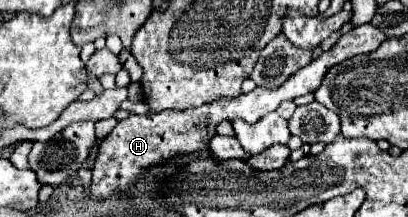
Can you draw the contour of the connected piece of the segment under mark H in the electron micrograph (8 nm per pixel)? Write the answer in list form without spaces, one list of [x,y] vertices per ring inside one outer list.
[[[370,23],[360,25],[360,27],[354,27],[352,31],[348,31],[346,35],[342,35],[340,41],[330,51],[312,59],[306,67],[296,71],[292,77],[288,77],[288,81],[284,81],[276,89],[256,87],[254,91],[244,93],[240,97],[220,99],[220,101],[214,101],[214,103],[208,103],[208,105],[202,105],[196,109],[186,109],[186,111],[162,111],[162,113],[146,113],[146,115],[132,113],[128,119],[120,121],[112,129],[112,133],[100,143],[98,159],[92,169],[92,193],[90,195],[94,199],[112,197],[120,191],[126,191],[136,181],[136,177],[142,173],[144,167],[150,167],[150,165],[160,163],[174,155],[208,149],[208,139],[214,135],[214,129],[220,121],[224,121],[224,119],[232,121],[232,119],[240,117],[248,123],[254,123],[260,117],[264,117],[266,113],[274,111],[282,101],[296,99],[300,95],[316,91],[316,87],[320,87],[320,83],[330,67],[334,67],[340,61],[350,59],[354,55],[374,51],[384,39],[386,39],[386,35],[382,35],[382,31],[376,31],[376,27],[372,27]]]

